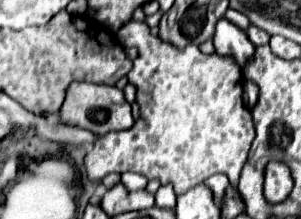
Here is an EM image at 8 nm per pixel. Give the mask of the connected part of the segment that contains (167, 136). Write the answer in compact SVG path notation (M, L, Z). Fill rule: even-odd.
M136 20L128 22L128 26L124 26L116 38L120 38L122 46L138 48L138 58L134 60L128 80L138 90L136 102L140 106L140 120L132 126L132 130L112 132L94 142L92 152L88 152L84 160L88 178L102 180L110 172L138 172L148 180L158 178L162 184L172 184L178 196L216 172L226 174L230 182L238 186L242 166L254 140L254 126L252 116L242 102L242 70L236 70L236 62L228 62L228 58L220 58L218 54L206 56L194 44L180 50L168 42L162 42L160 38L154 38L150 28Z

